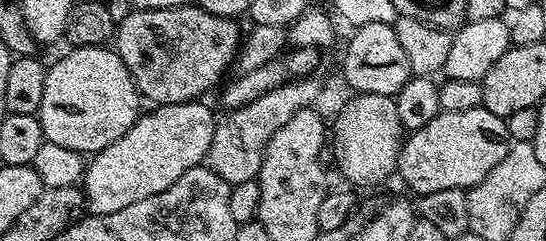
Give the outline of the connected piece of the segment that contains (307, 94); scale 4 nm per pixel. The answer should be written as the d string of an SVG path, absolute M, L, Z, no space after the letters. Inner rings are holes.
M313 77L294 79L282 87L263 93L263 97L257 97L255 101L239 109L222 114L215 129L215 137L211 137L211 149L205 158L208 167L231 185L256 179L261 172L265 150L274 133L283 129L283 125L291 121L299 108L313 107L316 104L321 87L315 80Z

